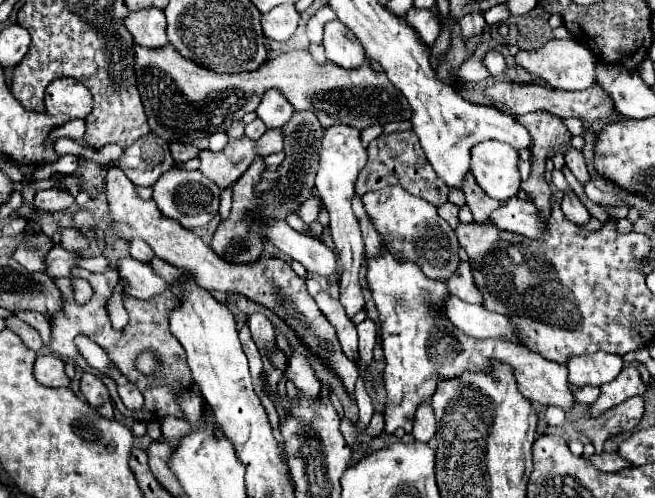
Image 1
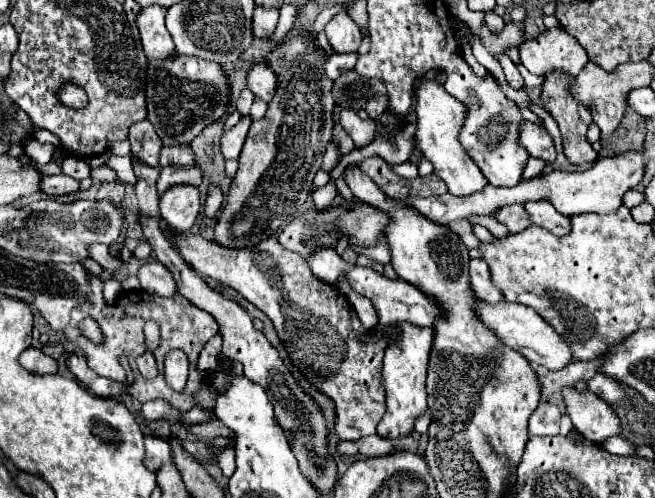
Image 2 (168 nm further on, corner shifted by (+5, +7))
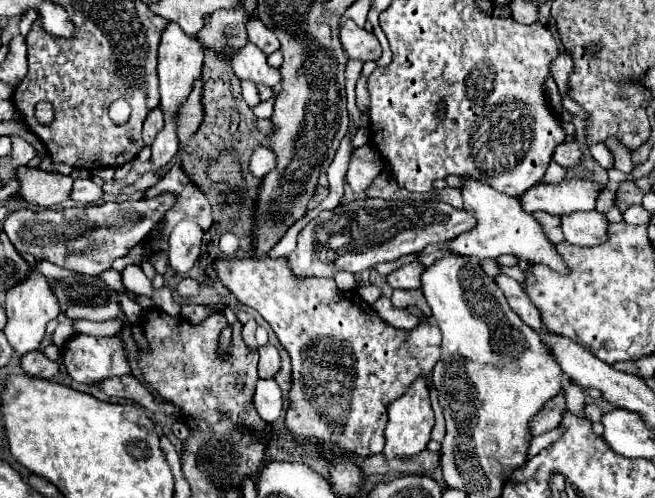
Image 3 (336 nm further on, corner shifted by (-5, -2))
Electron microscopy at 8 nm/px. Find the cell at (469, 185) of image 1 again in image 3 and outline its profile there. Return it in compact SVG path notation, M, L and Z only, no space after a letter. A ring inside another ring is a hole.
M535 212L533 216L541 224L547 240L551 240L553 244L559 244L561 240L565 240L563 232L561 232L561 220L559 220L559 216L551 216L551 214L545 214L545 212Z

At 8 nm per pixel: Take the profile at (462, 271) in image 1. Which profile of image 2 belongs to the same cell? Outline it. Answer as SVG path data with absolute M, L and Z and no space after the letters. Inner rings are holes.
M471 259L471 283L473 291L477 291L477 297L487 303L501 303L505 301L503 293L493 285L489 265L483 259Z

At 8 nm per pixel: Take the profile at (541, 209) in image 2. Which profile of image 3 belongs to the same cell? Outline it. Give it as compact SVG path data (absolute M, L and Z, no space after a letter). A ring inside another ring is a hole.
M575 212L571 216L561 216L563 236L569 244L591 248L603 244L607 220L599 212Z

